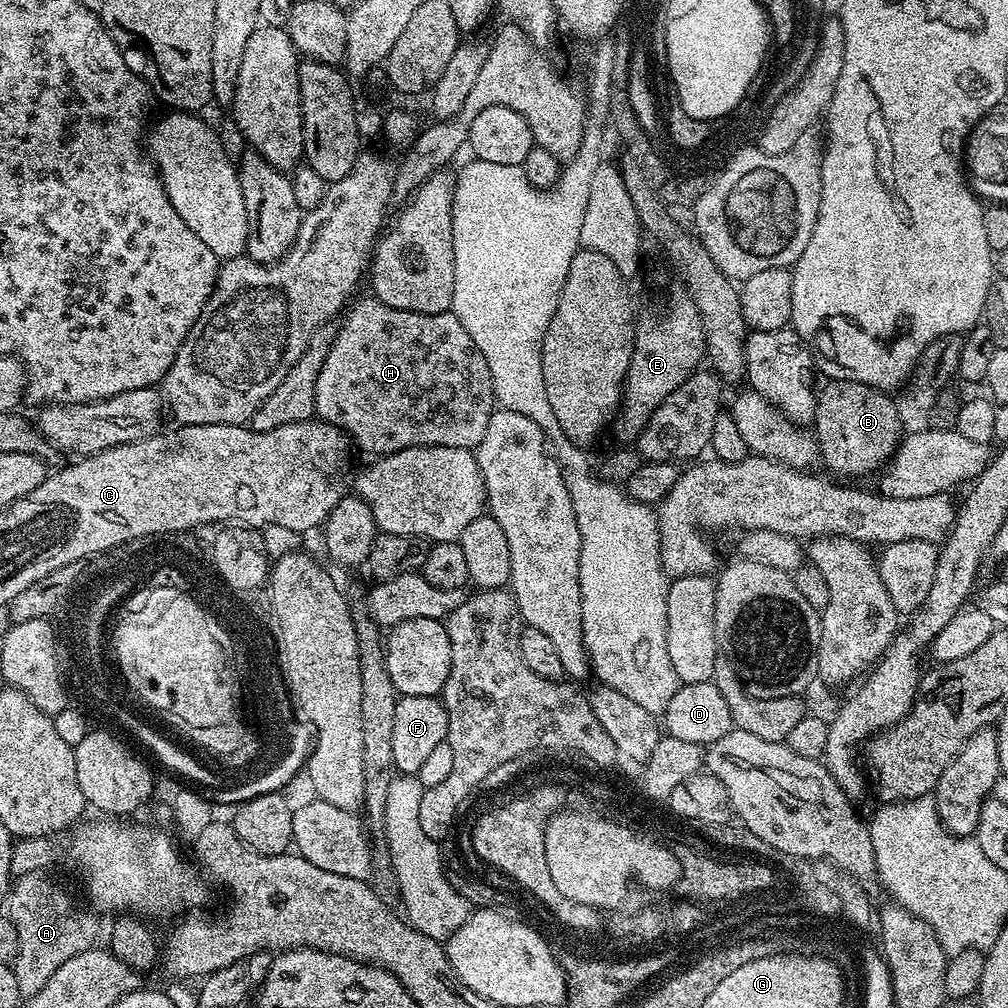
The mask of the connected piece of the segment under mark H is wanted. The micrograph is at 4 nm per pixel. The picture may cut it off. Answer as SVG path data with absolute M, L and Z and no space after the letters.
M375 298L358 300L343 313L339 321L340 329L337 330L336 337L335 334L331 337L328 345L328 353L322 364L322 370L318 373L317 386L314 387L315 415L325 424L332 424L342 429L354 441L355 447L357 444L362 451L373 452L371 455L376 458L389 456L391 452L397 452L403 448L417 448L418 446L454 446L475 450L482 442L482 438L486 438L486 426L494 411L494 397L490 366L486 366L486 358L482 358L482 350L474 346L474 338L466 334L466 326L462 326L462 322L458 322L458 318L453 316L451 311L436 314L416 313L410 310L394 309Z

